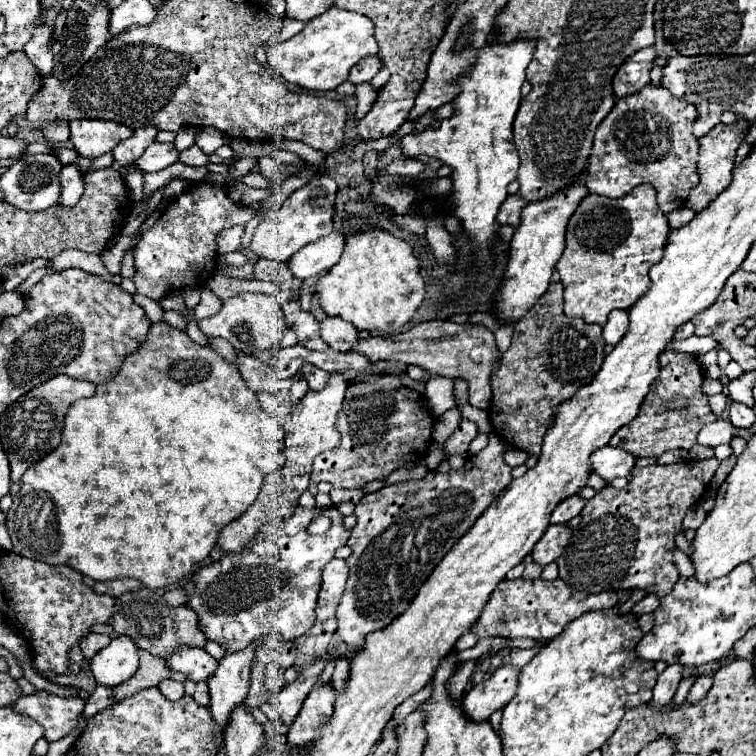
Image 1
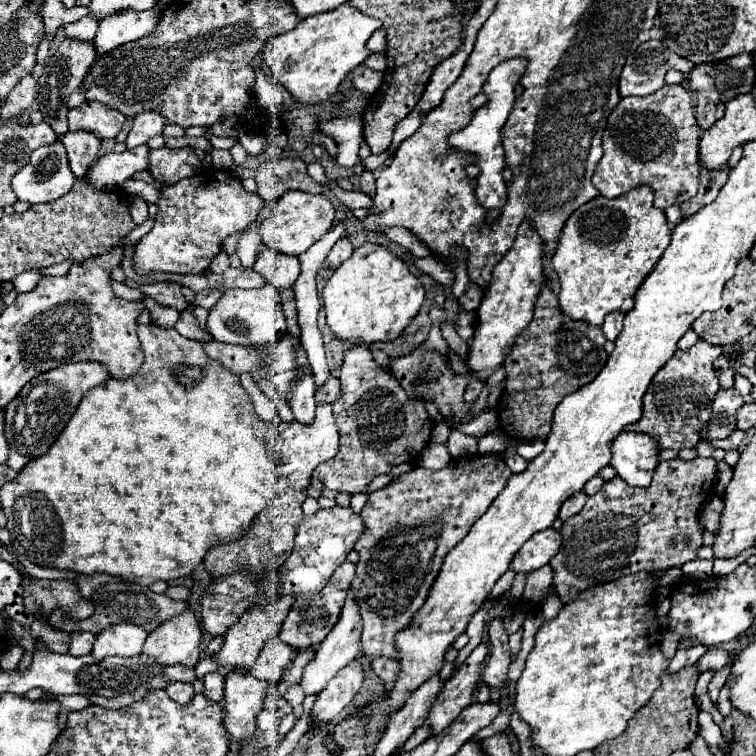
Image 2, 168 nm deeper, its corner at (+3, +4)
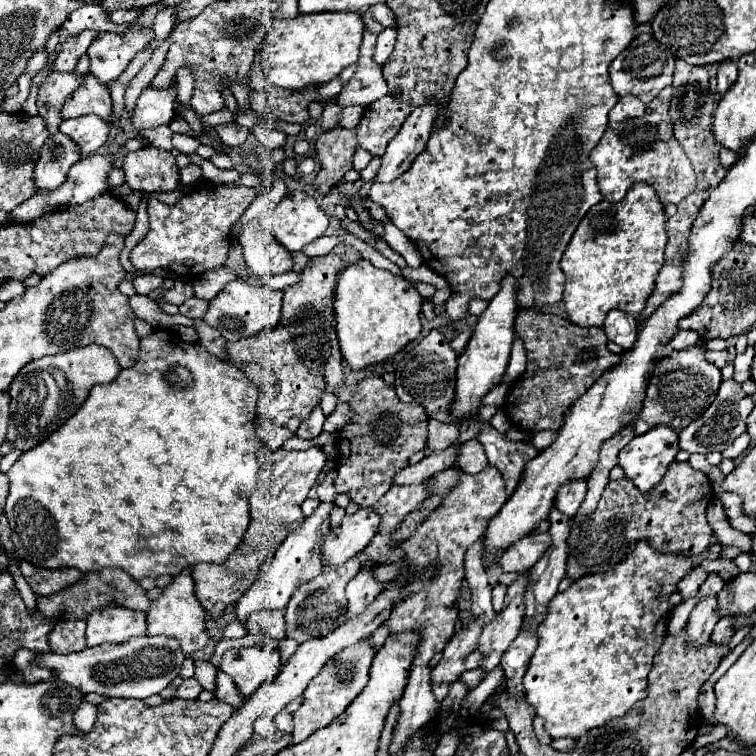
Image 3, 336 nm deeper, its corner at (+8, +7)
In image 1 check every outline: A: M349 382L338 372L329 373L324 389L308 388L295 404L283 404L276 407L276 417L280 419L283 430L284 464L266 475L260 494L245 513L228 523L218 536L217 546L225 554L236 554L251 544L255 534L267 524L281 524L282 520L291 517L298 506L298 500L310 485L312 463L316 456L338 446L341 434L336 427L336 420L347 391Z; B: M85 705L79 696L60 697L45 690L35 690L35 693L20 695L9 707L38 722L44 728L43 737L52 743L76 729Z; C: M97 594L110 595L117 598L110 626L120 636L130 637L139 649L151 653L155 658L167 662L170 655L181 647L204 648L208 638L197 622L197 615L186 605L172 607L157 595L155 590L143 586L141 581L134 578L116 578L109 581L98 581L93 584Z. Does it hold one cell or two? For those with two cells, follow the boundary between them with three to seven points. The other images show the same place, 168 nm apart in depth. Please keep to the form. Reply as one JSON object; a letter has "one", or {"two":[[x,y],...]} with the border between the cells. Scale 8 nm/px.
{"A":"one","B":"one","C":{"two":[[143,586],[136,590],[124,592],[116,597]]}}

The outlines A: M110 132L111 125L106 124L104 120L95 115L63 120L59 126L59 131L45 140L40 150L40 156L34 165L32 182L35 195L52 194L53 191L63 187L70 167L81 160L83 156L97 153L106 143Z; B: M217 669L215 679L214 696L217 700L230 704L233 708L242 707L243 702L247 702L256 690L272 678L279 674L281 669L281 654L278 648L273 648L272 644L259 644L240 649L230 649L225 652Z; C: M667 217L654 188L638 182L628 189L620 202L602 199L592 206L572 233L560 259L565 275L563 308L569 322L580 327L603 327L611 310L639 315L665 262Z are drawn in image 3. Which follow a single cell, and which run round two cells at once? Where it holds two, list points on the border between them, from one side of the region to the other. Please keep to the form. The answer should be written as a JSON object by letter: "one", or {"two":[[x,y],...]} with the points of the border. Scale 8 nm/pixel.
{"A":{"two":[[58,131],[67,135],[72,140],[82,156]]},"B":{"two":[[219,669],[232,680],[236,686],[236,691],[244,701]]},"C":"one"}

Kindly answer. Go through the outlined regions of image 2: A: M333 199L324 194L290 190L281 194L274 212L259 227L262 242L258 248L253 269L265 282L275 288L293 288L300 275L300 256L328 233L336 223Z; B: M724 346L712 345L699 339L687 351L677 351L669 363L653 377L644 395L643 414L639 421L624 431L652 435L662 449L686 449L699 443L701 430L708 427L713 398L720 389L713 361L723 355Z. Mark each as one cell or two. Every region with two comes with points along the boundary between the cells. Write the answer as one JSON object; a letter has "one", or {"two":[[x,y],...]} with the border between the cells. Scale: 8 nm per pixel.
{"A":{"two":[[262,241],[265,245],[284,254],[296,255],[298,257]]},"B":"one"}

